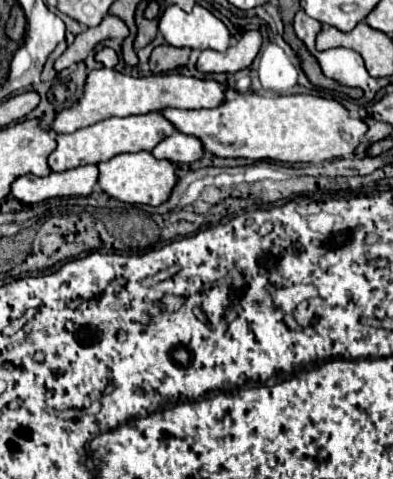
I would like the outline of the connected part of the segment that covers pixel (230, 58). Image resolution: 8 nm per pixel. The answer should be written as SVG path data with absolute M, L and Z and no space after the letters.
M258 30L246 32L236 44L224 52L202 50L196 68L200 72L238 72L252 64L262 46L262 36Z

